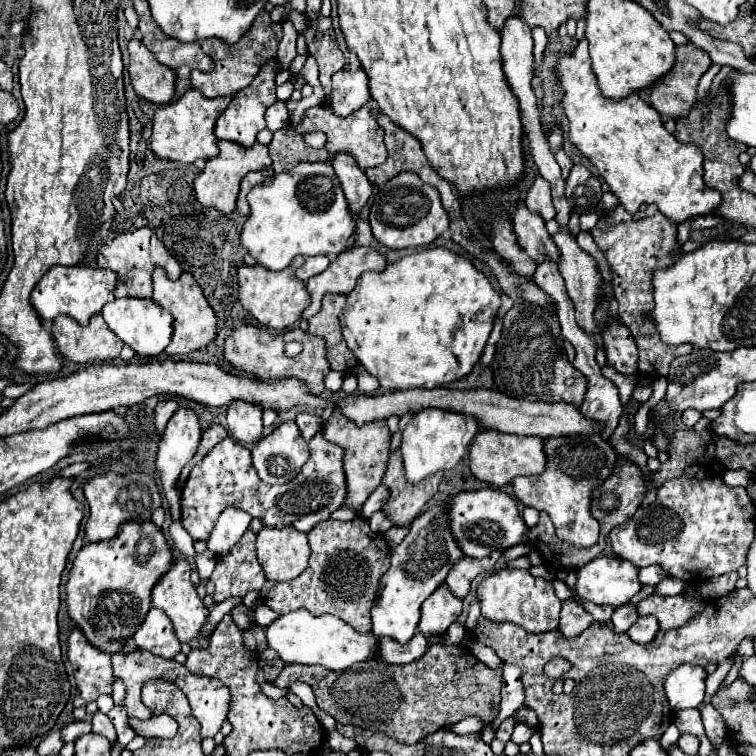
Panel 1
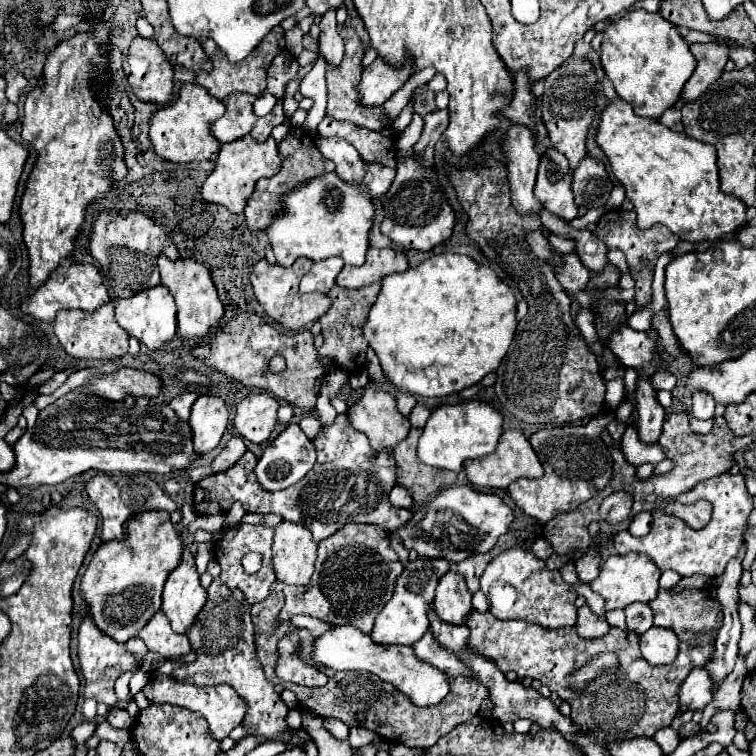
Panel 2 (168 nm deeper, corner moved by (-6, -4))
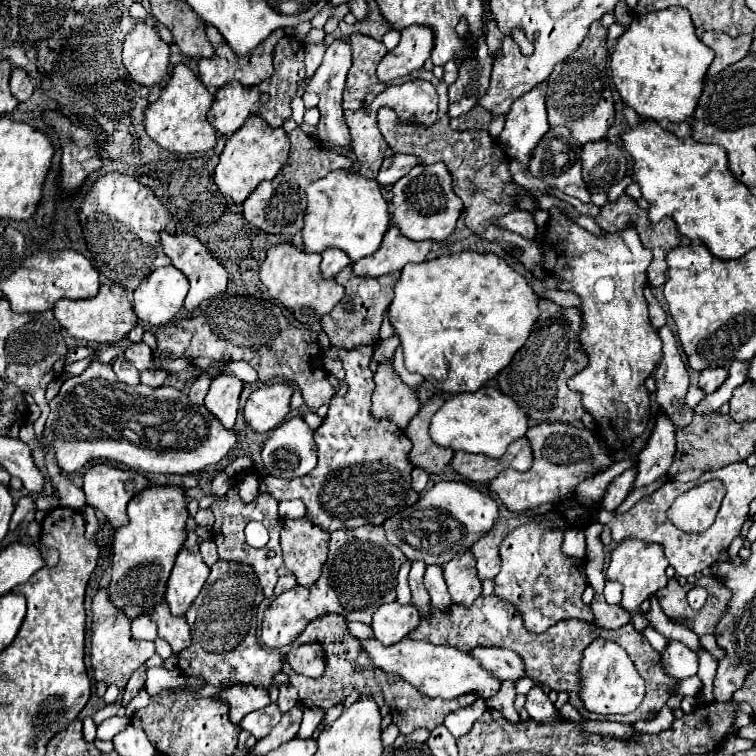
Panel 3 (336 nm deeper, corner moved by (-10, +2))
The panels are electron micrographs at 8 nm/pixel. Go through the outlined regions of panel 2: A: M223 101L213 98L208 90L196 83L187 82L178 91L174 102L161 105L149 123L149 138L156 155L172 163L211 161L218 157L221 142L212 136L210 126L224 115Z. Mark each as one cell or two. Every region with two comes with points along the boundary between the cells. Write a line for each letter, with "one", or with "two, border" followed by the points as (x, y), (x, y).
A: one

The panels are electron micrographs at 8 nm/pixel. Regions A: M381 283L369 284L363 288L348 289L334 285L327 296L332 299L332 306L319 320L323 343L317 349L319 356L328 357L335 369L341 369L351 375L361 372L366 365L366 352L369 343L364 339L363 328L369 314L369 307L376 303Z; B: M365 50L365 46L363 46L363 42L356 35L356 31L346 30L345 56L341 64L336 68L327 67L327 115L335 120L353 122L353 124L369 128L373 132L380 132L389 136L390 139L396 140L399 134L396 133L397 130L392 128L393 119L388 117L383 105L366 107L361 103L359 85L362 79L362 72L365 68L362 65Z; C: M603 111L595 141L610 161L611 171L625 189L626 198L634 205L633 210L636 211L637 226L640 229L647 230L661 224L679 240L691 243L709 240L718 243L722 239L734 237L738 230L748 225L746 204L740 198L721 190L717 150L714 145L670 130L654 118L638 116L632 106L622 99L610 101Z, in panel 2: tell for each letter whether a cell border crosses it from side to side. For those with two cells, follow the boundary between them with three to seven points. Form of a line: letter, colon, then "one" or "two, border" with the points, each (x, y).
A: one
B: one
C: one

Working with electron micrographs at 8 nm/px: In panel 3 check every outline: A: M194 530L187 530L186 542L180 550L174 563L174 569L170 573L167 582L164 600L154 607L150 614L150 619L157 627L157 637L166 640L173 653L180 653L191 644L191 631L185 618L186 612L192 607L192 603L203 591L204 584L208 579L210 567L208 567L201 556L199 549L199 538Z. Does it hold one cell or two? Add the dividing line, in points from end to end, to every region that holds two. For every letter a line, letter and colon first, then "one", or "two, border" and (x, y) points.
A: two, border (165, 600), (168, 609), (174, 615), (182, 615), (184, 617)

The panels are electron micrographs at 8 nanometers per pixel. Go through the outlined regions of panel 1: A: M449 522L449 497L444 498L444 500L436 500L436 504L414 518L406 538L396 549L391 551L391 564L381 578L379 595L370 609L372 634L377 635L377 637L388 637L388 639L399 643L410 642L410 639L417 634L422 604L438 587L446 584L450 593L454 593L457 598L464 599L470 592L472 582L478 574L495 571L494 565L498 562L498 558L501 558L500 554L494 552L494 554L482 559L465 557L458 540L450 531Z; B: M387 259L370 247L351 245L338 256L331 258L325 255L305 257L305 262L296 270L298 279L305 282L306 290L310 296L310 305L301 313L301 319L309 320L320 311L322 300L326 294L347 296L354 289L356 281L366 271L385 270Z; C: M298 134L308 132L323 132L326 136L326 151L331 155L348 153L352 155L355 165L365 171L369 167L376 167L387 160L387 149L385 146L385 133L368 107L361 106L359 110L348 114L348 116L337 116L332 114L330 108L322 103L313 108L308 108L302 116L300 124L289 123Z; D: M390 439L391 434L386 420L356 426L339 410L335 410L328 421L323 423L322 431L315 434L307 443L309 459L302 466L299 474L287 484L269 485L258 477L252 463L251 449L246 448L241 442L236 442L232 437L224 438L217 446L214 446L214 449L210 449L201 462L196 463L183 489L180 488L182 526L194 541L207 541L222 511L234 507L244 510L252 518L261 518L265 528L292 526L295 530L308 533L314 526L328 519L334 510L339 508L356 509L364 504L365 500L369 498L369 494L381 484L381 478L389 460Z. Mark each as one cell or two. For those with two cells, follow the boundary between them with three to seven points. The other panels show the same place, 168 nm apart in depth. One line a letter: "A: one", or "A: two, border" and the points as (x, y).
A: two, border (465, 557), (459, 559), (451, 566), (446, 575), (445, 583)
B: two, border (332, 258), (324, 269), (313, 275), (305, 283)
C: one
D: two, border (321, 432), (326, 439), (342, 450), (341, 467), (345, 495), (341, 507)

